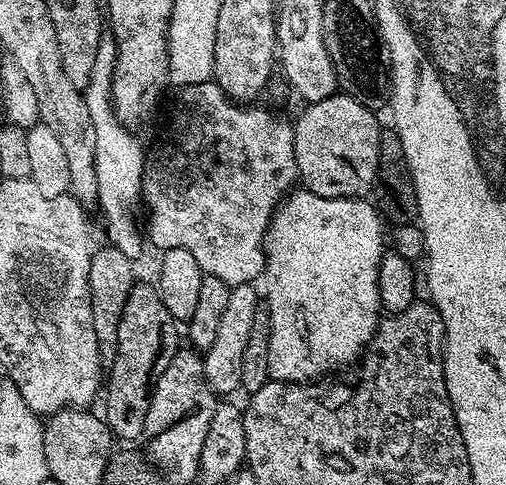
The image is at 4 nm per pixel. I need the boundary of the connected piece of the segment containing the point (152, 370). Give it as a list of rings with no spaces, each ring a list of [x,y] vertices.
[[[134,285],[132,289],[126,293],[121,306],[121,318],[116,319],[117,323],[117,355],[113,358],[111,369],[107,374],[107,386],[109,382],[109,403],[105,406],[103,417],[109,423],[110,430],[113,431],[114,439],[125,442],[133,442],[139,439],[145,433],[145,421],[147,420],[147,412],[149,411],[149,399],[153,385],[159,380],[159,376],[163,376],[163,372],[167,368],[167,364],[171,364],[171,360],[176,356],[179,349],[177,343],[178,323],[173,321],[171,312],[167,312],[167,308],[163,304],[163,300],[156,292],[152,285],[140,286]]]

